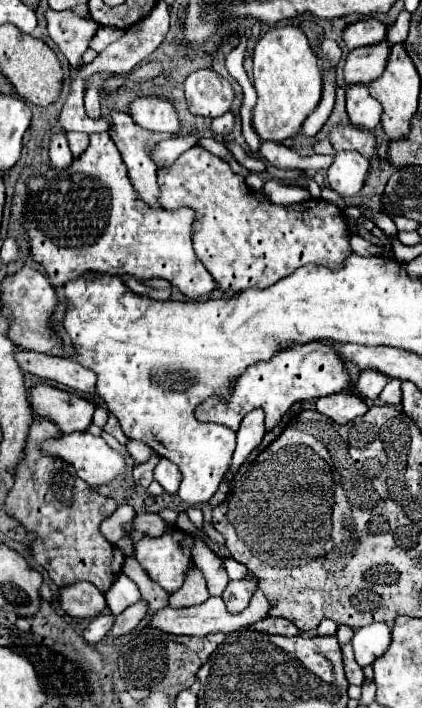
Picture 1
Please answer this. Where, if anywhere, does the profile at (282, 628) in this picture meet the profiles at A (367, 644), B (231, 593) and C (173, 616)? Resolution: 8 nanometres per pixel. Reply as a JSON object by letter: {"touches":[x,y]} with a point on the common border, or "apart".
{"A":"apart","B":"apart","C":{"touches":[259,620]}}

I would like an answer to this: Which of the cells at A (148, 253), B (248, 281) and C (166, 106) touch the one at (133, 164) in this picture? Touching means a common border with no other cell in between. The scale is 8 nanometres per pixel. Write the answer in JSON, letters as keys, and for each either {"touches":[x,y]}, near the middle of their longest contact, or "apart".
{"A":{"touches":[127,175]},"B":{"touches":[159,189]},"C":{"touches":[144,128]}}

